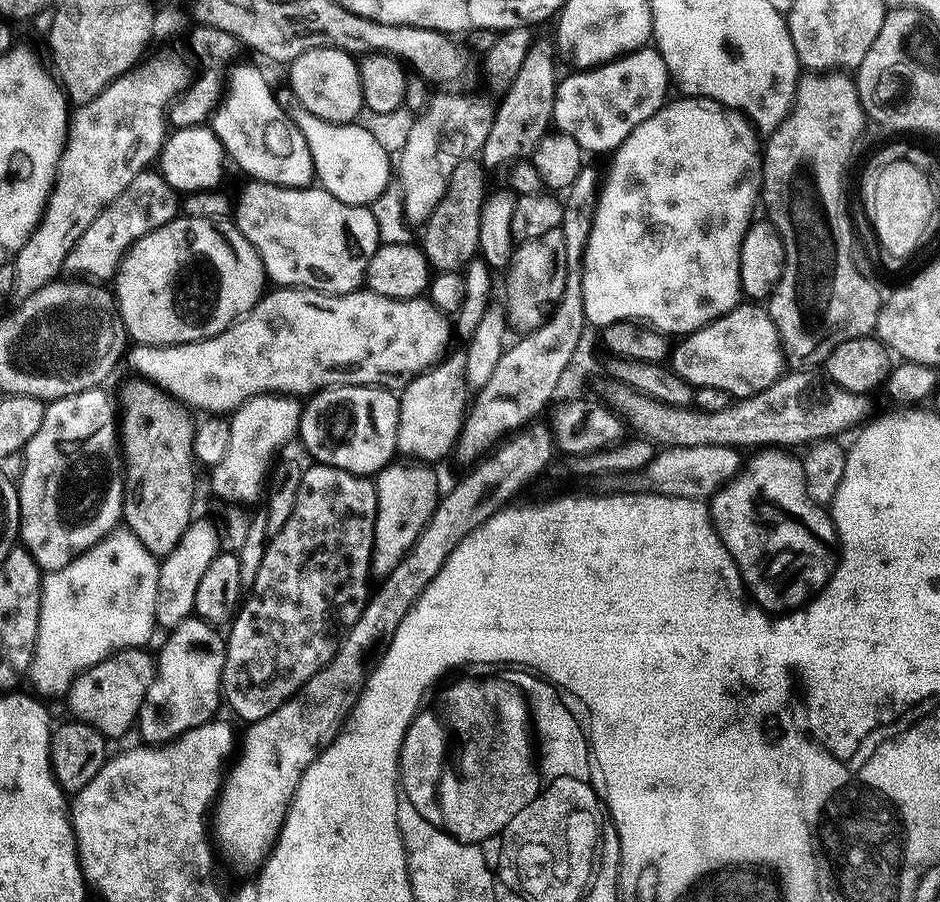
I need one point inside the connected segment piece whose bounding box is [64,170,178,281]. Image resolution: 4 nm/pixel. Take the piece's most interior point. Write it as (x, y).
(146, 205)

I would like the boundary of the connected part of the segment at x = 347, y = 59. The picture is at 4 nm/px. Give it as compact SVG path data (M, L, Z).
M316 47L304 51L289 65L290 86L301 103L301 109L330 121L331 124L353 123L364 105L360 70L355 57L334 47Z

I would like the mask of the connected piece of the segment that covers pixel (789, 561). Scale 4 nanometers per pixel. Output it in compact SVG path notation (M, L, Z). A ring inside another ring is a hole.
M782 452L760 454L765 456L747 465L710 500L712 524L730 550L749 597L769 614L803 608L834 574L838 559L831 515L806 494L803 463Z

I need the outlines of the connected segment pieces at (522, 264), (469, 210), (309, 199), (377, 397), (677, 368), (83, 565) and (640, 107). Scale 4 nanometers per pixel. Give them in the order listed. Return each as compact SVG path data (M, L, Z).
M561 227L542 234L530 242L519 245L512 253L512 261L506 268L508 274L507 327L525 334L542 327L552 315L566 287L566 240Z
M479 159L462 160L454 167L448 177L448 185L441 201L427 218L424 228L422 247L429 265L437 273L460 272L479 253L479 219L486 197L484 190L486 169Z
M319 186L307 188L288 188L288 194L276 196L280 198L276 204L284 208L274 208L276 222L266 224L282 224L282 230L268 230L266 236L252 236L248 239L264 264L267 279L276 286L291 286L293 288L311 288L314 291L326 292L334 296L345 296L355 292L365 283L370 266L370 258L374 258L376 249L380 247L378 223L375 222L371 207L363 204L347 204L334 194Z
M339 384L315 393L303 405L298 440L317 464L329 464L332 468L341 468L353 472L355 476L371 477L380 472L387 464L393 463L397 455L396 435L398 434L398 410L400 401L395 391L383 387L366 385Z
M741 303L733 312L683 337L677 343L680 345L671 349L671 371L697 389L717 387L732 398L752 396L769 388L785 375L784 346L767 307L756 304L759 303Z
M113 530L94 547L71 560L53 572L44 572L40 581L40 613L38 614L38 638L36 651L32 654L32 665L26 676L36 689L35 695L67 697L70 686L80 673L102 662L113 652L124 648L138 648L147 645L152 631L157 631L156 599L158 598L158 574L160 565L138 542L133 532Z
M643 46L595 68L572 70L565 80L563 77L556 85L552 119L555 127L570 134L585 153L611 153L646 118L664 107L670 96L668 84L670 88L662 54L655 47Z

